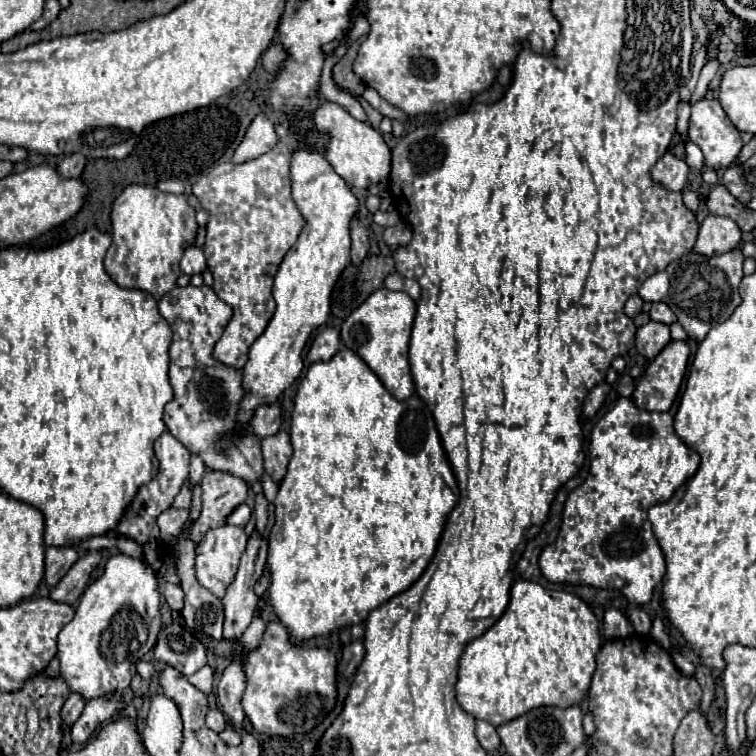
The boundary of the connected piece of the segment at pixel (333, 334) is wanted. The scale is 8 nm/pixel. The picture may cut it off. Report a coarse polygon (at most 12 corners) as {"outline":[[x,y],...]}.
{"outline":[[324,327],[314,337],[308,361],[328,361],[340,347],[340,333]]}

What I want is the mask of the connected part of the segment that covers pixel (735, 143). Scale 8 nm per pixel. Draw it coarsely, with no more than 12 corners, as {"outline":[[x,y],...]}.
{"outline":[[718,99],[692,105],[688,139],[706,167],[728,169],[740,131]]}

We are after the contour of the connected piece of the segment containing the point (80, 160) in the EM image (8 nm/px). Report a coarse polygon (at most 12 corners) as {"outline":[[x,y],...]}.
{"outline":[[66,155],[58,171],[62,177],[80,177],[86,157]]}

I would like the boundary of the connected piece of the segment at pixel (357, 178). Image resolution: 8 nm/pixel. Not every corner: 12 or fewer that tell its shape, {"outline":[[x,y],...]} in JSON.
{"outline":[[324,101],[312,127],[352,187],[388,179],[390,149],[368,123]]}

